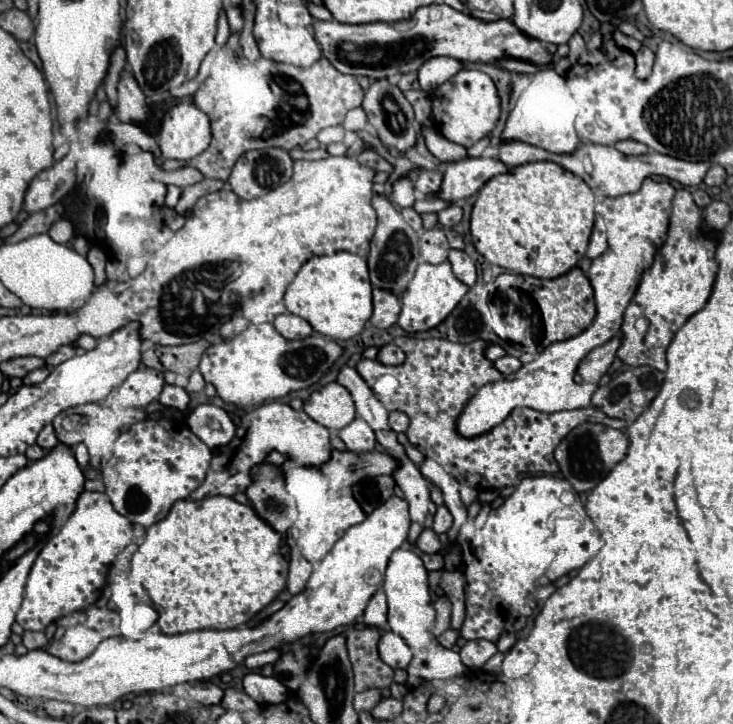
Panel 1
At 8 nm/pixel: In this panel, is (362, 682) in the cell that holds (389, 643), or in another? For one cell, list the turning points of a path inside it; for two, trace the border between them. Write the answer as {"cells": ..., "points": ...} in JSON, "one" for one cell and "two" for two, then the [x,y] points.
{"cells":"two","points":[[382,630],[380,641],[378,642],[378,654],[380,655],[380,658],[386,664],[388,664],[388,666],[390,666],[390,668],[395,669]]}

